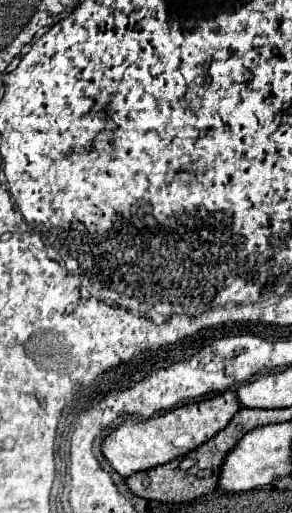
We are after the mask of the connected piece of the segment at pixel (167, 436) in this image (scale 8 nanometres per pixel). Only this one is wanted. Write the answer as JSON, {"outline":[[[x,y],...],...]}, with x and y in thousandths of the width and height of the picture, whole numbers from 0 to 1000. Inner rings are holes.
{"outline":[[[774,762],[726,778],[603,793],[562,809],[514,813],[507,821],[432,821],[356,856],[349,883],[411,926],[452,930],[534,906],[568,906],[575,899],[596,899],[630,883],[685,871],[699,860],[719,860],[795,821],[822,793],[829,789],[808,774],[808,762]]]}

